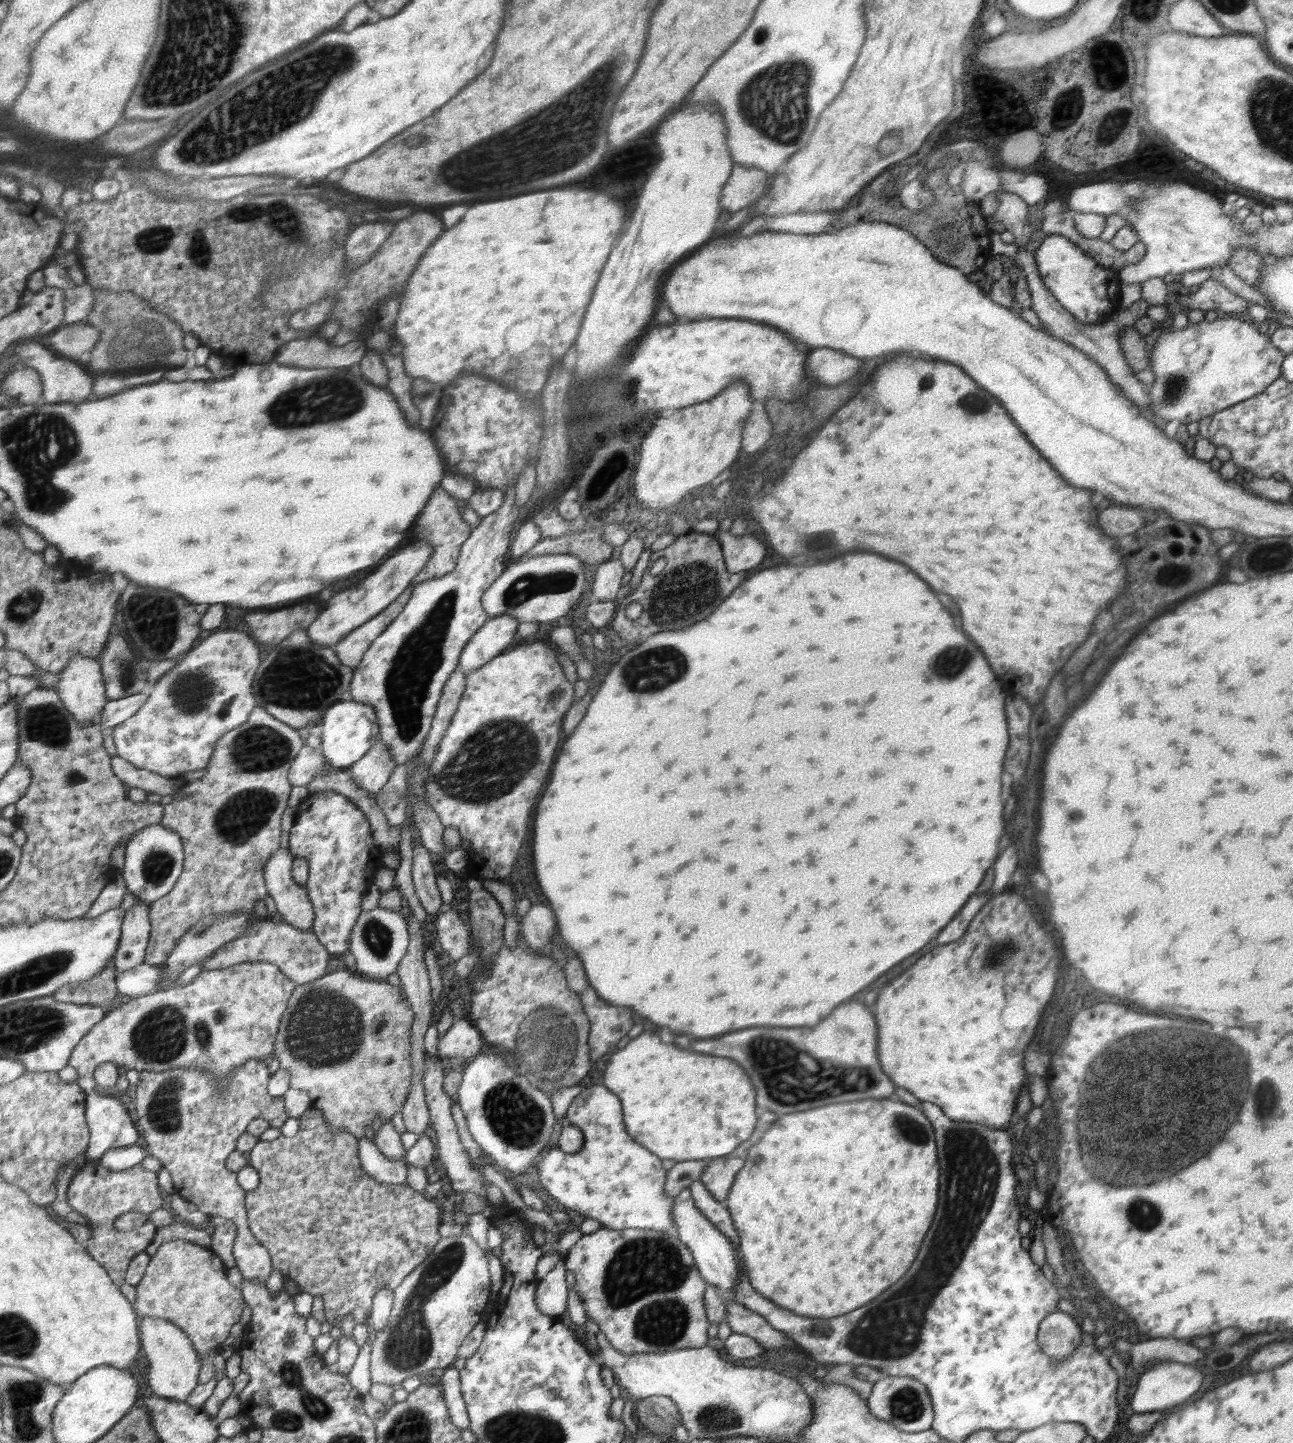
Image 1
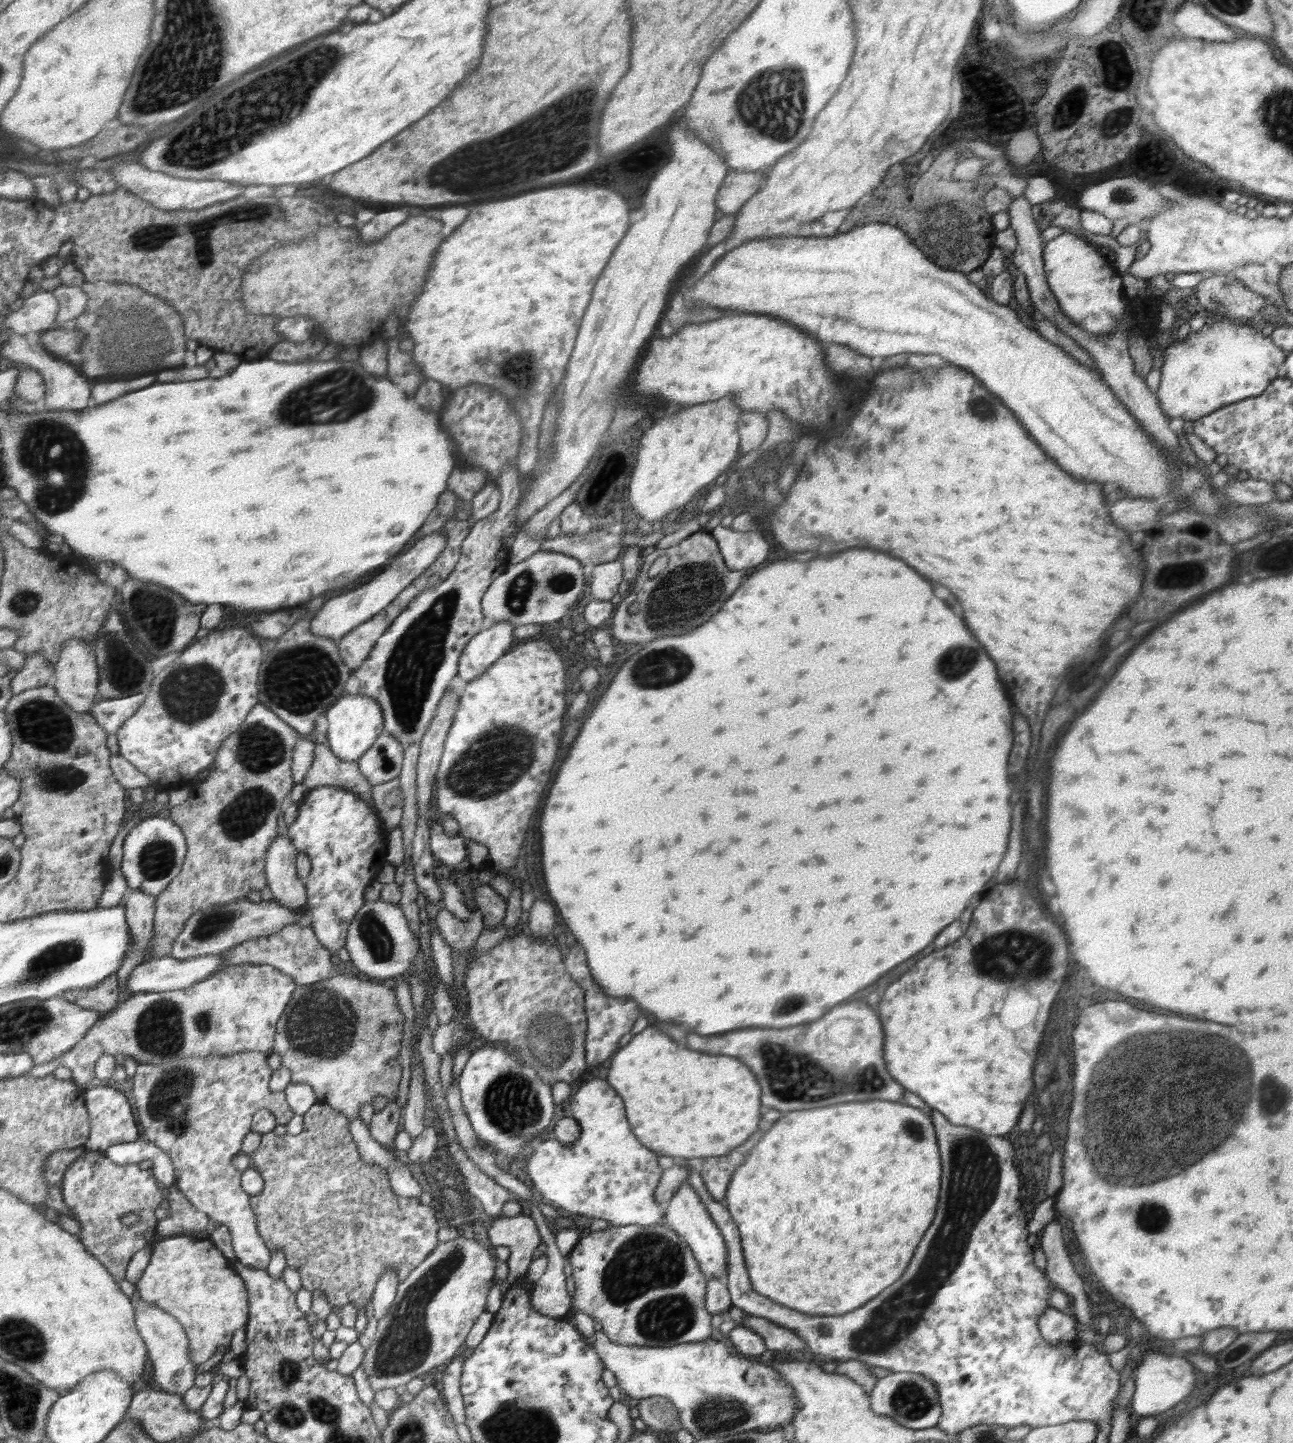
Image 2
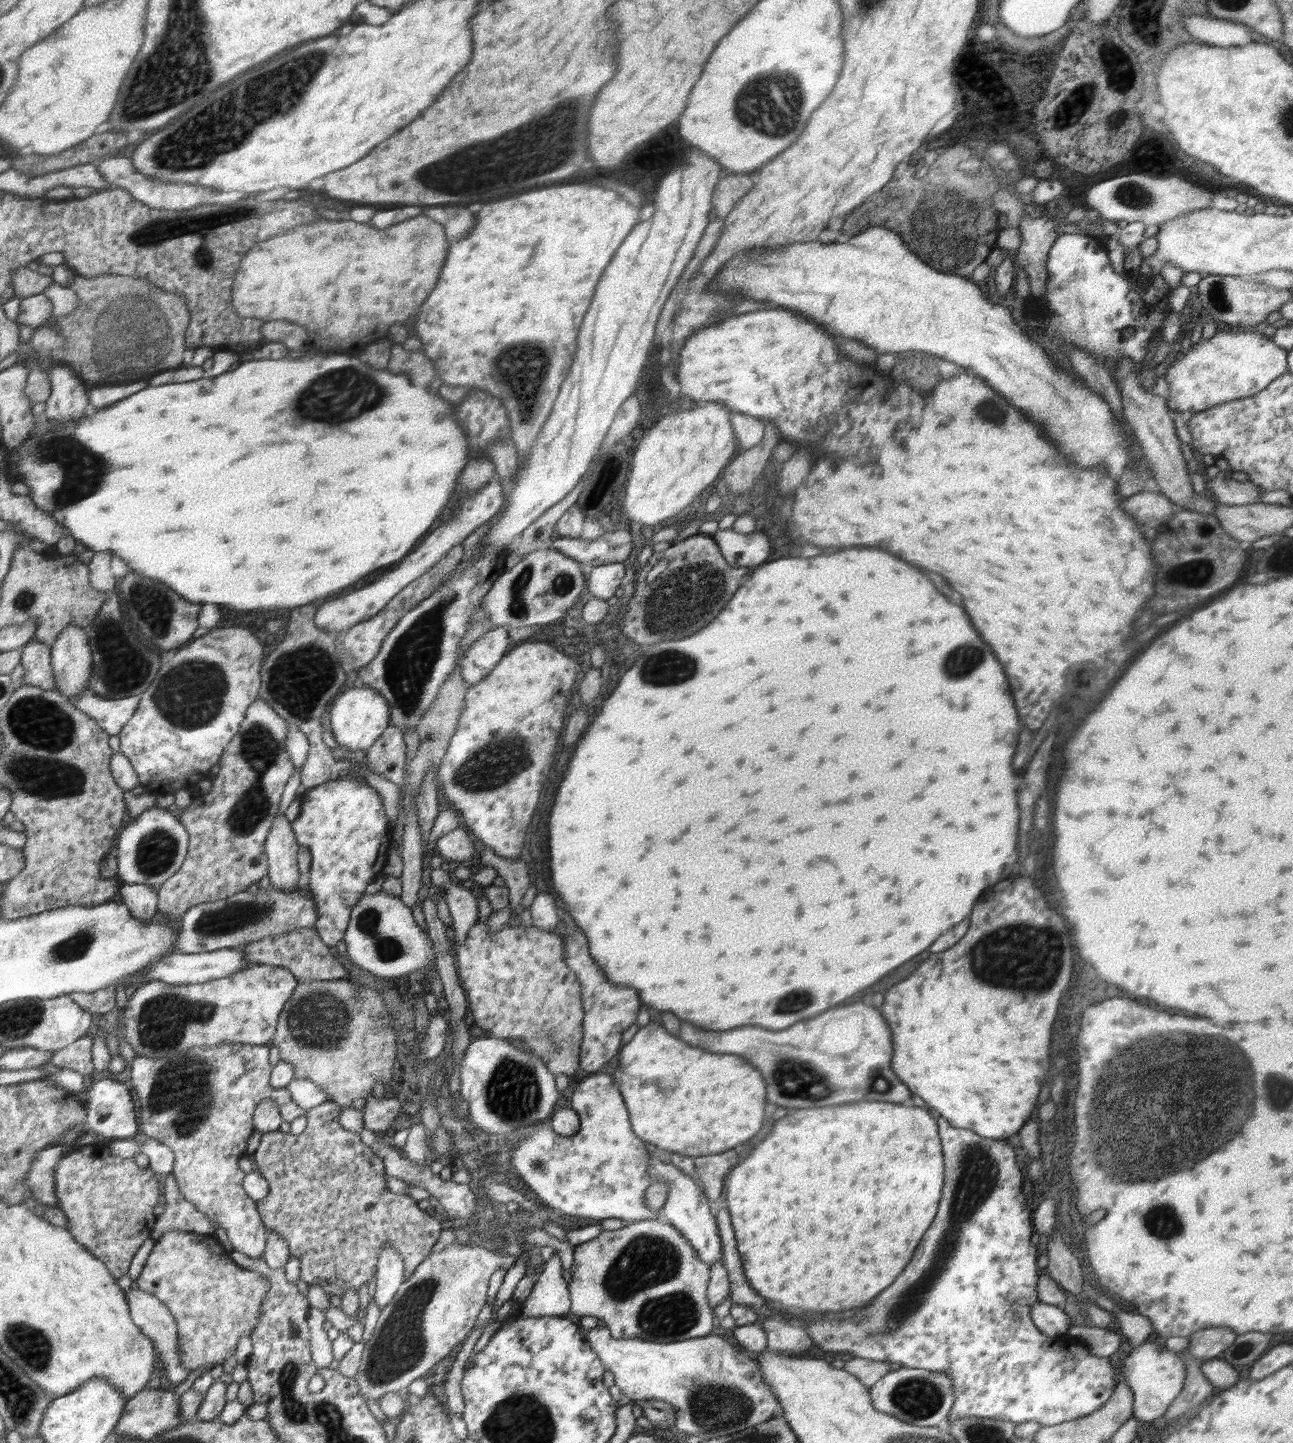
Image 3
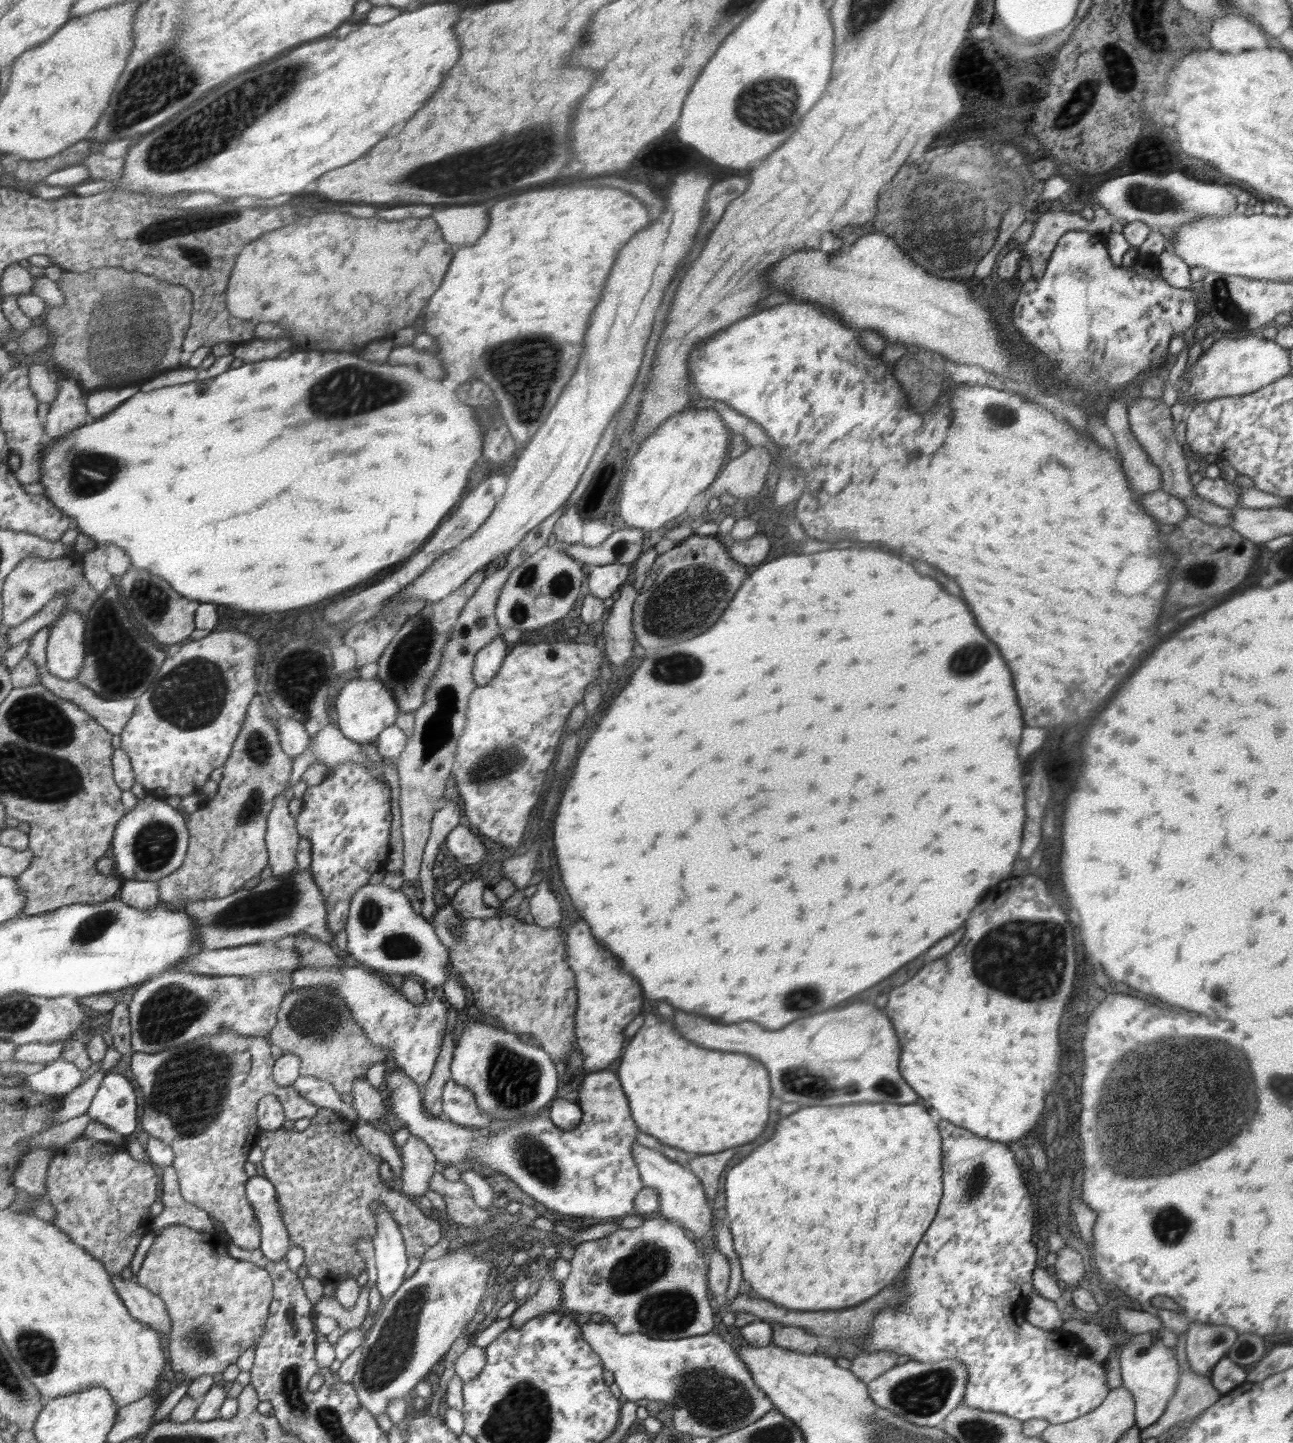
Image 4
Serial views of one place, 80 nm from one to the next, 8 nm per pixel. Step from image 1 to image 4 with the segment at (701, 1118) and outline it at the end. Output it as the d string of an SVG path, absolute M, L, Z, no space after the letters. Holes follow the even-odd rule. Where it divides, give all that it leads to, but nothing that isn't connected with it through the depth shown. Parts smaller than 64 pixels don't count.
M646 1014L640 1030L630 1040L616 1074L632 1106L631 1114L636 1114L634 1121L640 1122L640 1132L693 1155L716 1154L754 1140L764 1130L770 1116L768 1102L772 1090L768 1072L760 1062L752 1060L748 1054L722 1054L718 1050L694 1046L652 1014Z

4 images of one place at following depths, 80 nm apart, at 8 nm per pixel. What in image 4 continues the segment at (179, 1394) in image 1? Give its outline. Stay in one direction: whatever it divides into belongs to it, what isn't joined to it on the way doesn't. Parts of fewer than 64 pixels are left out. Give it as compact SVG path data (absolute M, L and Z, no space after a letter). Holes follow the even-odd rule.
M112 1274L111 1281L127 1309L136 1319L147 1323L152 1330L159 1330L164 1336L169 1336L171 1317L167 1313L166 1303L159 1295L155 1295L146 1286L140 1286L134 1278L124 1281L121 1274Z

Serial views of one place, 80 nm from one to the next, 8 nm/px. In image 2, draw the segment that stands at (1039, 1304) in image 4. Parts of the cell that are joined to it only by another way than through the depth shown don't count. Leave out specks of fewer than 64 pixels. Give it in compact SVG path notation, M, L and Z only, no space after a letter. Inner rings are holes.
M1048 1307L1038 1319L1039 1333L1049 1344L1069 1348L1071 1342L1078 1341L1076 1318L1063 1311Z

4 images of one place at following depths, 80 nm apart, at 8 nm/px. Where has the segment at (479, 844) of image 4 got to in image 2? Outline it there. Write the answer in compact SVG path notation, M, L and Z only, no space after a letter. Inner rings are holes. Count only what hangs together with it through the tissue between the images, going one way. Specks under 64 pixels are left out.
M434 821L430 825L431 851L436 861L445 869L468 867L468 856L466 838L461 834L448 836L442 828L442 825Z

